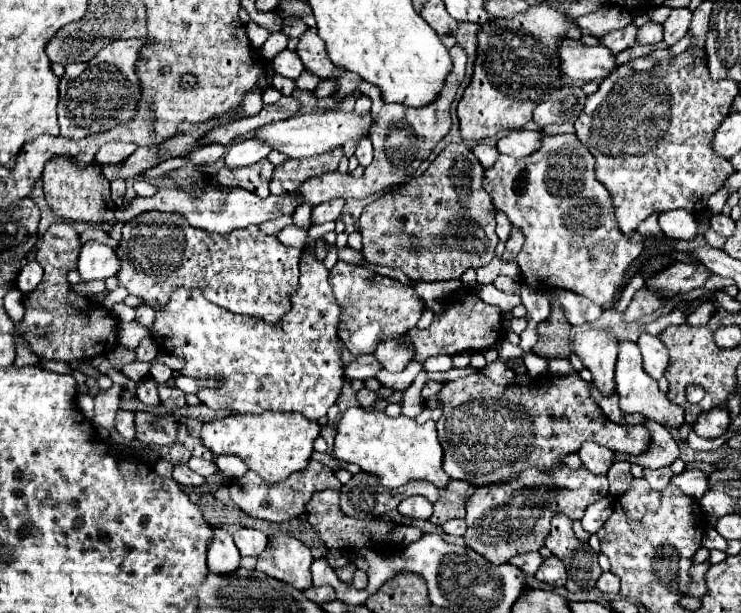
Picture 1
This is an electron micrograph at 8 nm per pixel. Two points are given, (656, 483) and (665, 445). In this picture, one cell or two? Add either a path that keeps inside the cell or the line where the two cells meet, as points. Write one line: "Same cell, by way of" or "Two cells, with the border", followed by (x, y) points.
Two cells, with the border (644, 468), (655, 470), (670, 467)

